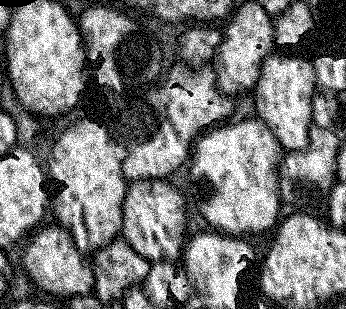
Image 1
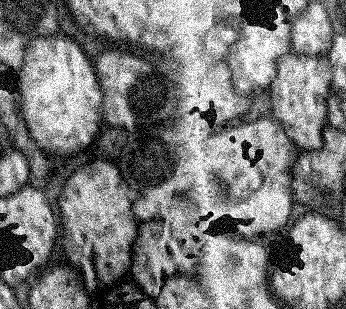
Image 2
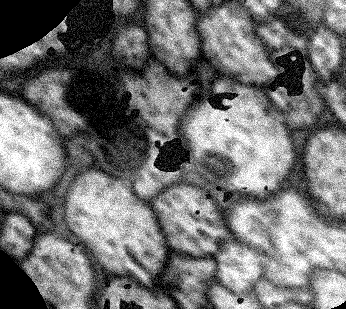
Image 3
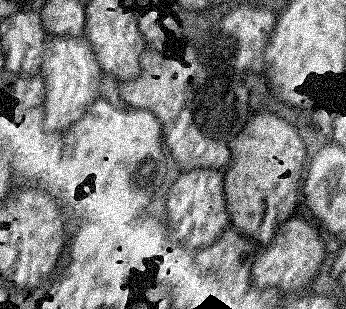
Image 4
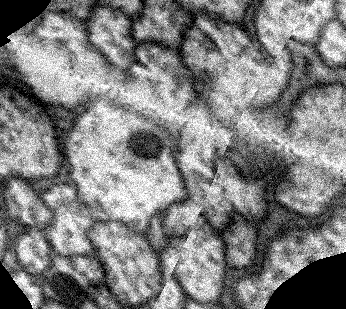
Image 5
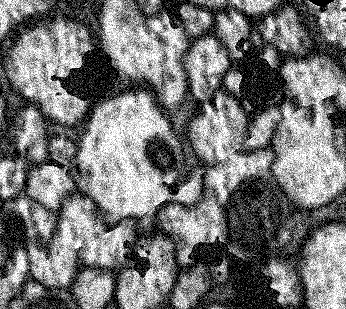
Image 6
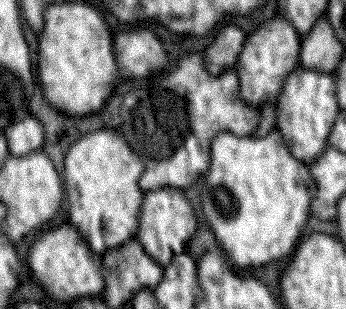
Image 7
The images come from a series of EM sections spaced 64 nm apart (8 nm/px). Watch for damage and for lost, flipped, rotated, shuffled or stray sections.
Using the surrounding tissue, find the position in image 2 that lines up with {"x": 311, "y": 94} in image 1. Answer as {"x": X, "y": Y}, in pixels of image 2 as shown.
{"x": 327, "y": 95}

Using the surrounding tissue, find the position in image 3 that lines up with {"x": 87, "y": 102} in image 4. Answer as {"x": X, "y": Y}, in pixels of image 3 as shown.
{"x": 228, "y": 73}

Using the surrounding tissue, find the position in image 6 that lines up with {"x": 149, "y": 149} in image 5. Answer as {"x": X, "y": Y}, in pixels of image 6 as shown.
{"x": 161, "y": 161}

